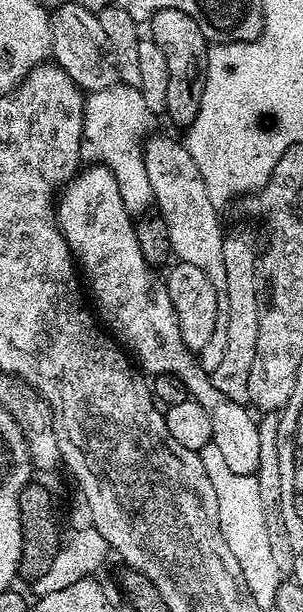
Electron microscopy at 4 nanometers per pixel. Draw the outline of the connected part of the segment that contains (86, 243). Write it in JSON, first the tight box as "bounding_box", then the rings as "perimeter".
{"bounding_box":[56,165,260,475],"perimeter":[[[101,165],[90,166],[94,167],[88,168],[87,171],[85,169],[79,170],[61,188],[61,191],[63,190],[62,197],[60,191],[60,198],[56,203],[56,222],[58,228],[62,231],[63,237],[66,238],[66,244],[76,256],[77,266],[84,276],[84,283],[88,288],[88,295],[92,303],[92,298],[94,298],[95,304],[93,303],[93,306],[96,308],[97,318],[105,324],[109,334],[119,344],[128,348],[129,354],[137,360],[140,367],[140,362],[142,362],[143,368],[141,367],[141,370],[143,372],[150,371],[149,374],[151,376],[177,375],[178,379],[186,387],[187,396],[208,412],[212,446],[220,449],[228,469],[232,469],[232,473],[254,475],[258,470],[258,462],[260,461],[260,433],[258,432],[255,416],[250,416],[245,411],[247,408],[243,404],[234,403],[230,399],[219,398],[217,400],[218,403],[214,403],[216,392],[212,381],[207,371],[202,367],[201,362],[182,343],[182,338],[178,333],[178,319],[174,316],[170,300],[165,297],[157,299],[154,296],[154,283],[150,280],[152,271],[145,263],[144,257],[141,256],[140,245],[137,244],[135,235],[135,224],[130,224],[132,219],[126,207],[122,204],[122,198],[118,192],[113,173],[108,167]]]}

